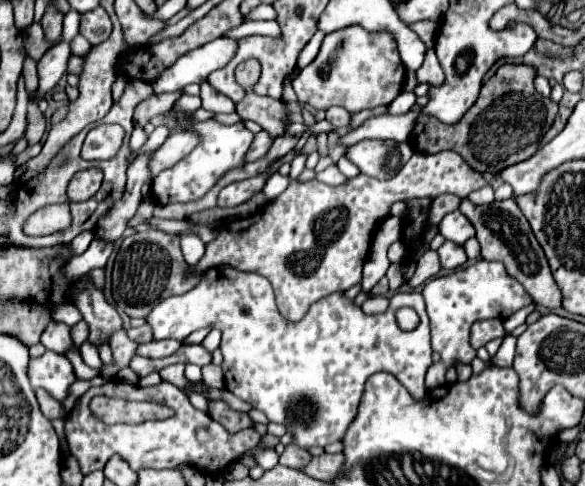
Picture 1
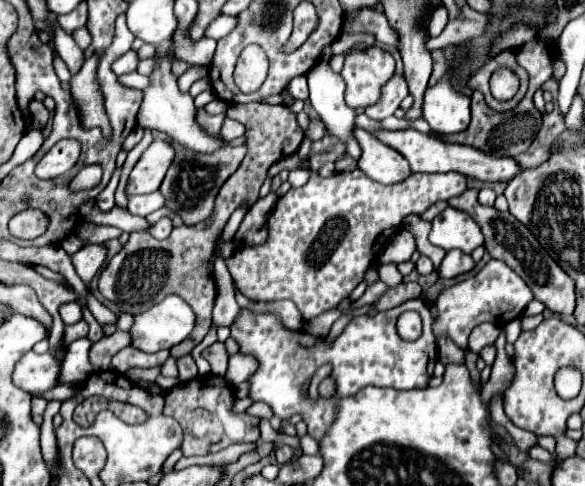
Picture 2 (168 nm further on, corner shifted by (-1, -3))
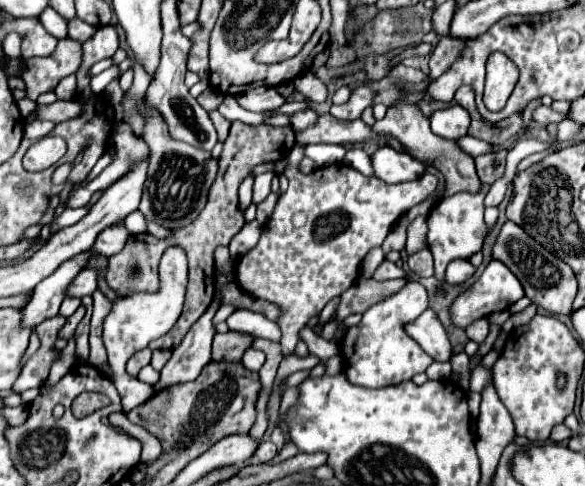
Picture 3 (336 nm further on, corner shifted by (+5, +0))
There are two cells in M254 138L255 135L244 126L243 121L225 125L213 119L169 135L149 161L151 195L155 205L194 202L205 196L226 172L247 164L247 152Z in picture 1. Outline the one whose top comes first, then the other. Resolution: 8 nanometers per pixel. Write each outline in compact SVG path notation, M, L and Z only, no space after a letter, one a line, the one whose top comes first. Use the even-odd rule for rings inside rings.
M211 119L195 123L189 130L197 132L202 142L176 165L162 170L150 179L151 195L155 205L167 206L167 204L199 200L216 186L226 172L243 168L247 164L247 152L255 135L244 126L243 121L225 125Z
M189 129L169 135L166 141L164 141L164 144L155 150L151 161L149 161L151 177L153 178L162 170L176 165L177 162L188 156L196 146L199 146L201 142L200 135Z

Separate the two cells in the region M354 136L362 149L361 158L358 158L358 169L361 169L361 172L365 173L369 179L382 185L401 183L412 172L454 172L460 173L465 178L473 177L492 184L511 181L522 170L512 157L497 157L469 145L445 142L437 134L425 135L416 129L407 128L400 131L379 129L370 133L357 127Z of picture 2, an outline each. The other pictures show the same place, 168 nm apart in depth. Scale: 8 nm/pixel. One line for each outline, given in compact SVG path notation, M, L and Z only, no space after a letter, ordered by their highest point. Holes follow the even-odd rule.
M357 127L354 136L362 149L361 158L358 158L358 169L369 179L382 185L395 185L412 174L405 157L378 141L369 131Z
M410 128L400 129L400 131L379 129L379 131L373 131L372 134L378 141L401 153L414 173L454 172L460 173L465 178L473 177L474 179L479 179L479 181L492 184L511 181L522 170L512 157L497 157L481 152L479 149L469 145L445 142L437 134L425 135L416 129Z

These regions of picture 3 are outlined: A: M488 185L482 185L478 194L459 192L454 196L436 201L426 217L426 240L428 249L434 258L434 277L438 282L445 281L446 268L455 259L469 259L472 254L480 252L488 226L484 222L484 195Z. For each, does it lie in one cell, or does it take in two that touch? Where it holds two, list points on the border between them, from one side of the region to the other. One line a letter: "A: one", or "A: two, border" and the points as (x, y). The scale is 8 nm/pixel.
A: one

